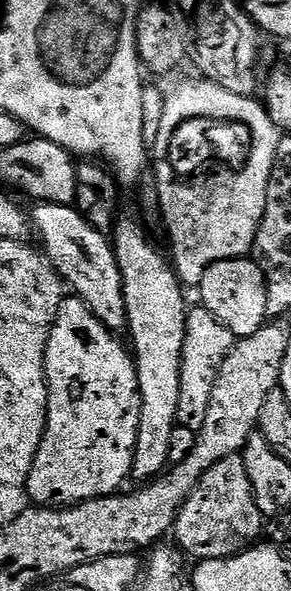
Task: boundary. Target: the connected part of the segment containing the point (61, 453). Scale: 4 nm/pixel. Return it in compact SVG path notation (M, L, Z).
M73 294L63 299L46 347L46 429L26 483L26 495L35 505L65 508L97 496L112 496L131 475L140 426L138 372L127 345L125 348L118 340L121 339L98 321L84 301Z

